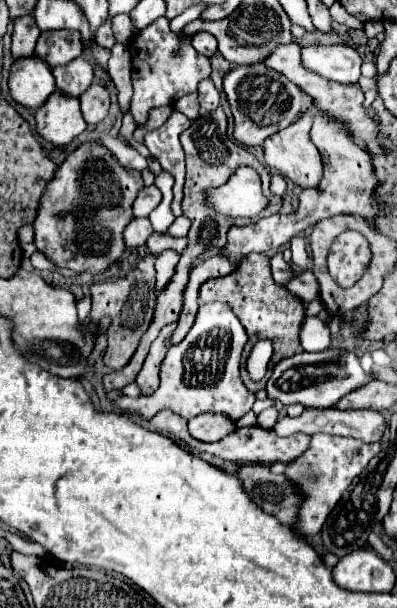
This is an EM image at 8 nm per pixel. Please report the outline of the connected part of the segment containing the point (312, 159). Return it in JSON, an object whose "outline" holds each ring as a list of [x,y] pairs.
{"outline":[[[303,115],[301,119],[297,119],[293,125],[281,129],[279,133],[271,135],[269,139],[265,139],[263,143],[263,157],[265,157],[265,165],[269,165],[271,169],[279,171],[281,175],[285,175],[287,179],[291,179],[295,185],[299,187],[315,187],[321,181],[323,175],[323,161],[321,155],[317,151],[317,147],[311,143],[309,139],[309,131],[311,131],[311,115]]]}

